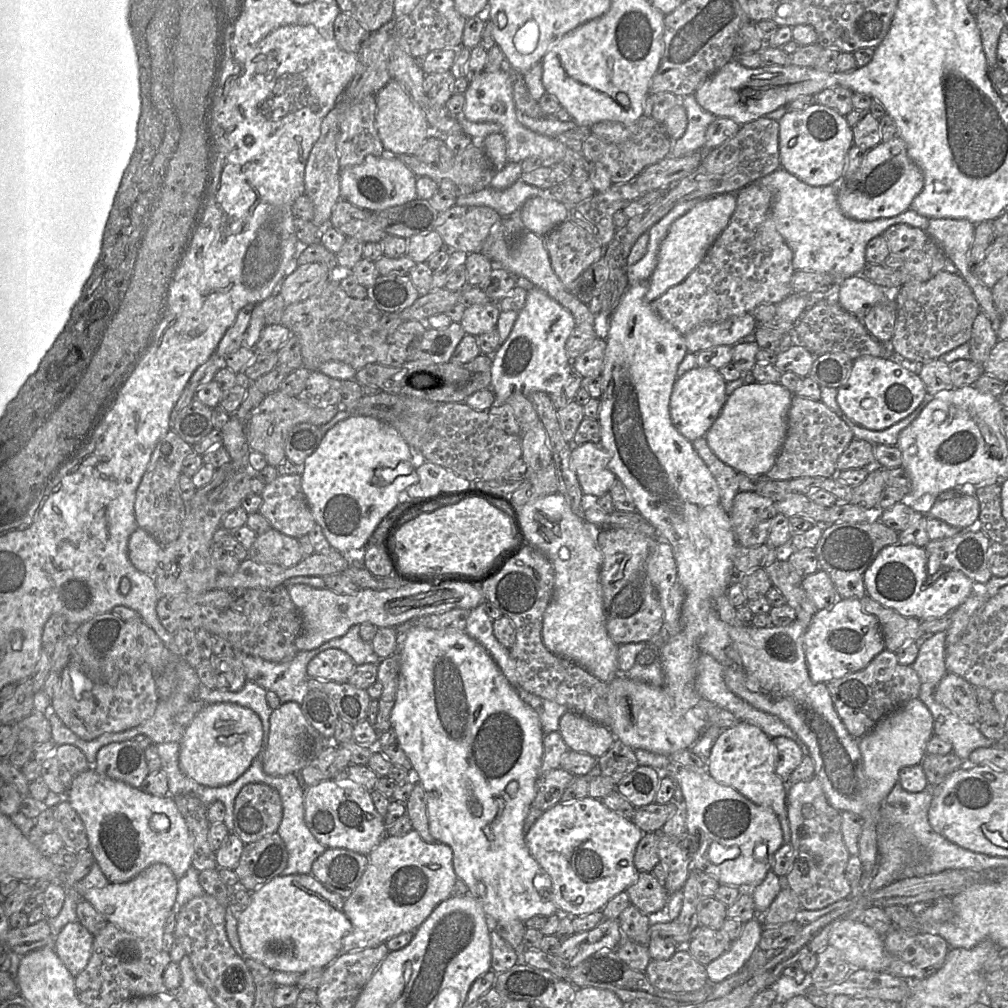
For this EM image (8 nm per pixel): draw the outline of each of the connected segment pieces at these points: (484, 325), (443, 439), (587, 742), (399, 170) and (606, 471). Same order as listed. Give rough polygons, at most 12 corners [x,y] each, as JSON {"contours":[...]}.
{"contours":[[[498,302],[467,307],[460,321],[466,334],[496,328]],[[465,402],[438,408],[420,456],[473,481],[507,477],[522,436]],[[572,711],[558,732],[568,749],[595,758],[616,740],[606,726]],[[395,155],[340,169],[341,198],[378,211],[418,198]],[[600,444],[572,445],[585,495],[609,493],[617,477]]]}

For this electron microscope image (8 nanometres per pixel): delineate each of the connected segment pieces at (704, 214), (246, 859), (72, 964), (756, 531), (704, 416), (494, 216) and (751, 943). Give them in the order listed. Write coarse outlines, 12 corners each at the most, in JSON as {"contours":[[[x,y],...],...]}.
{"contours":[[[735,193],[673,222],[648,279],[652,303],[688,277],[728,226]],[[275,832],[245,844],[235,868],[253,892],[281,875],[288,852]],[[68,923],[53,949],[77,977],[88,965],[94,936]],[[738,492],[729,514],[737,543],[764,544],[771,499]],[[712,367],[677,378],[671,420],[693,442],[726,402],[726,382]],[[486,206],[440,212],[435,231],[450,250],[479,253],[502,217]],[[762,917],[744,923],[729,949],[706,966],[710,984],[745,967],[758,948]]]}

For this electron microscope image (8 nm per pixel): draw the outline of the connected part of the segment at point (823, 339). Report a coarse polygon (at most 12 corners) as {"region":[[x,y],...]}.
{"region":[[832,295],[795,324],[795,339],[815,357],[891,358],[861,319]]}

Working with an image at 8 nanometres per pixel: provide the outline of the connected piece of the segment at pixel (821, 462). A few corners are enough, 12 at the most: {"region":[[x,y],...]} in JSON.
{"region":[[793,395],[769,480],[832,478],[854,439],[820,400]]}

